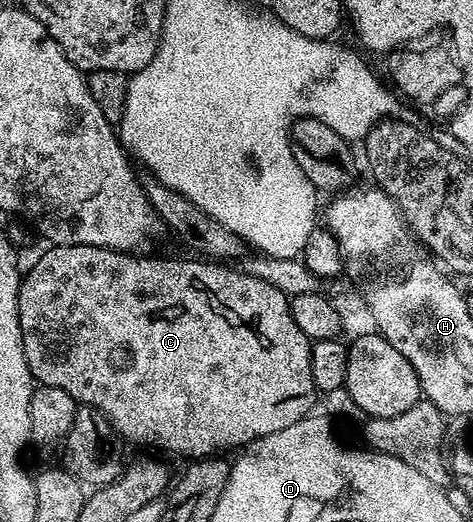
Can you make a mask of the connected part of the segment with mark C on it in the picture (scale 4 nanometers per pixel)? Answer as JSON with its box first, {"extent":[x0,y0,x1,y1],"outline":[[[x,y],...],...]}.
{"extent":[19,245,319,461],"outline":[[[53,245],[48,249],[50,251],[43,252],[34,261],[33,268],[30,271],[24,272],[19,289],[19,329],[23,329],[23,353],[27,353],[27,365],[31,369],[34,380],[40,386],[63,389],[67,393],[71,393],[71,397],[77,400],[78,404],[93,407],[99,413],[103,413],[107,417],[107,421],[117,430],[122,440],[129,442],[130,439],[131,442],[138,443],[141,447],[158,447],[159,450],[170,451],[173,455],[186,455],[186,460],[194,461],[204,459],[206,456],[225,453],[228,447],[244,449],[259,437],[267,437],[267,433],[279,433],[279,429],[287,429],[287,425],[295,425],[295,421],[307,418],[314,410],[313,402],[317,398],[319,399],[319,392],[311,373],[313,343],[303,333],[303,329],[299,329],[299,325],[295,325],[295,317],[291,317],[290,296],[283,294],[279,289],[275,289],[275,285],[267,285],[267,281],[263,281],[259,277],[251,277],[246,271],[242,271],[236,266],[226,265],[221,261],[202,261],[197,257],[189,257],[193,259],[148,259],[145,253],[112,251],[106,247],[92,247],[91,245]]]}

